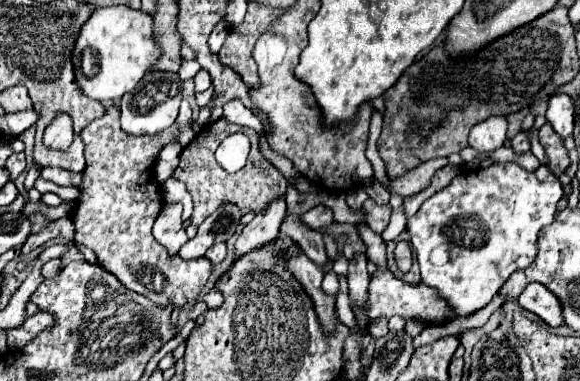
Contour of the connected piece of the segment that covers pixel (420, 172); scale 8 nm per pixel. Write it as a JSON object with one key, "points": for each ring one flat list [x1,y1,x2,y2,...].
{"points":[[442,157,442,159,434,159,434,161,426,161,418,167,414,167,414,171,408,171,406,175,402,175,402,179,394,179,390,181,390,189,396,191,398,195,402,197,412,197,416,193,420,193,422,189,426,189,430,185,430,179,432,175,446,167,448,165,448,159]]}

